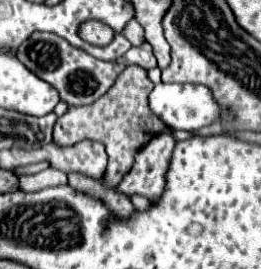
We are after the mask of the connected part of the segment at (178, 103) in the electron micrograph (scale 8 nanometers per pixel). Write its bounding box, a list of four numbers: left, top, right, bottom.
[148,83,222,131]

